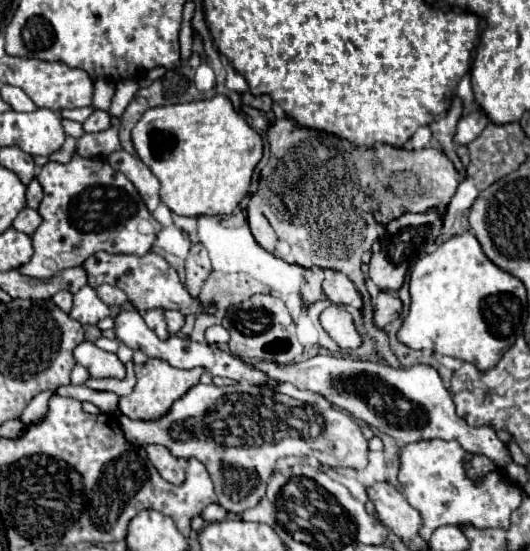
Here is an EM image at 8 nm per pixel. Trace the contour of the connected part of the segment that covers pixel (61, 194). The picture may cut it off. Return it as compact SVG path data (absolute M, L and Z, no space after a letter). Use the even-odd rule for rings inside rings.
M75 153L69 163L49 161L41 167L37 181L43 187L43 201L37 209L43 221L31 237L35 251L31 261L19 267L23 275L49 279L63 269L83 265L97 251L145 255L161 231L133 183L105 159L85 159Z

